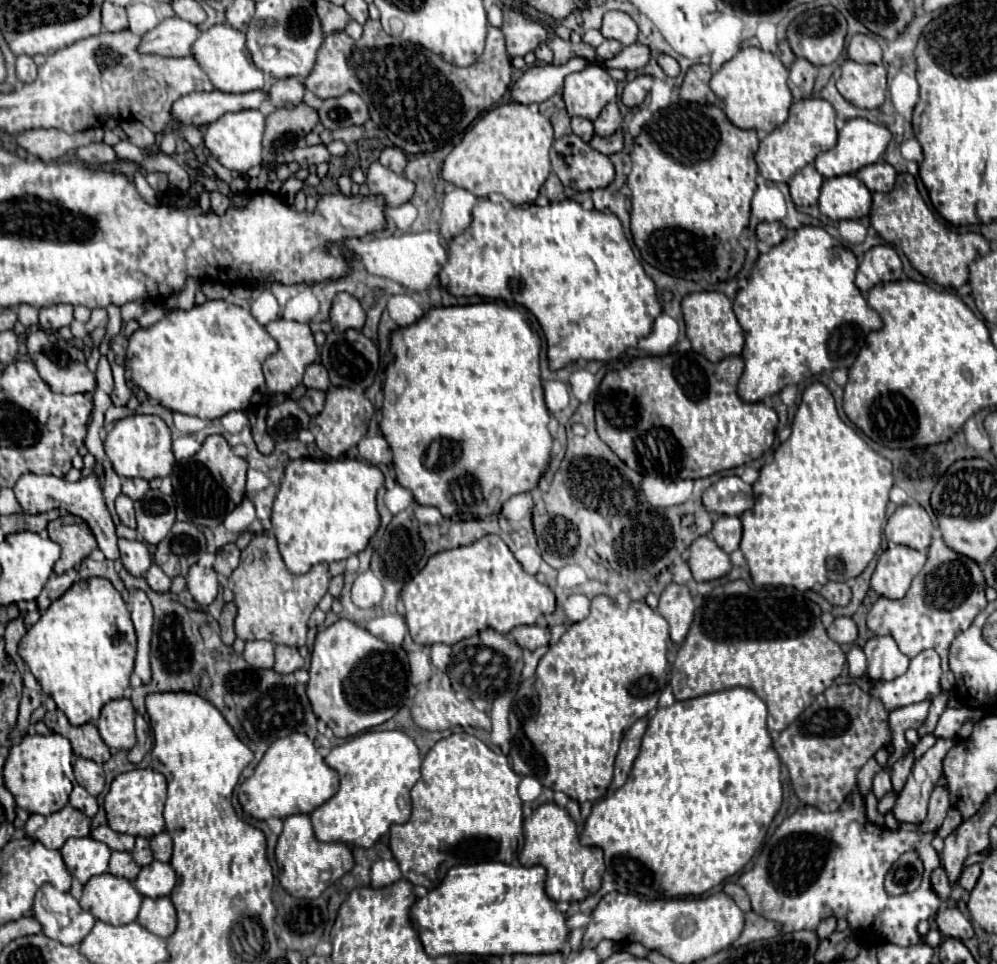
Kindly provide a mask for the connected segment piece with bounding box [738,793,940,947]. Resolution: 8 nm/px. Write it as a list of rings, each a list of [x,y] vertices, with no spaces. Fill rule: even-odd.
[[[852,793],[850,803],[842,803],[834,813],[824,813],[816,807],[806,805],[798,809],[794,815],[786,817],[784,823],[774,831],[774,835],[762,847],[762,853],[758,855],[756,865],[750,871],[742,873],[738,879],[738,883],[746,889],[752,901],[752,911],[762,915],[764,919],[780,923],[782,933],[816,929],[822,919],[836,915],[836,917],[846,917],[848,923],[858,931],[870,929],[870,935],[874,935],[878,941],[896,943],[904,947],[920,943],[920,935],[916,931],[918,921],[934,917],[940,907],[940,899],[930,887],[930,873],[936,867],[940,867],[938,853],[930,845],[934,833],[920,833],[918,827],[910,823],[902,823],[900,831],[890,831],[888,827],[876,827],[866,821],[868,819],[866,819],[860,793]],[[908,849],[916,849],[920,859],[924,861],[922,885],[912,893],[892,897],[884,891],[884,885],[882,885],[884,875],[886,875],[886,869],[890,869],[890,865]]]

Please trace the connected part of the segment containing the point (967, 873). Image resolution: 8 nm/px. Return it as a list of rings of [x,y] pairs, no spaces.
[[[970,865],[970,867],[966,867],[962,871],[958,885],[964,887],[966,891],[972,891],[974,885],[976,885],[976,881],[978,881],[978,877],[980,877],[980,865]]]

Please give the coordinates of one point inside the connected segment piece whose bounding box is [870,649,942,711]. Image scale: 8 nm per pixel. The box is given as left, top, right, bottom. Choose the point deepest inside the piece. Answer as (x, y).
(922, 680)

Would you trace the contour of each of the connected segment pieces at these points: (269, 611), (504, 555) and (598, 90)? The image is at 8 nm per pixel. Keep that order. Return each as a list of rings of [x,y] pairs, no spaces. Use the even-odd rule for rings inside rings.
[[[272,533],[256,535],[242,551],[240,565],[230,577],[230,589],[234,591],[234,603],[238,607],[236,635],[244,641],[266,639],[276,645],[304,647],[308,619],[318,601],[326,595],[330,579],[332,575],[326,563],[314,565],[306,575],[292,575],[280,557],[276,537]]]
[[[486,535],[472,545],[432,555],[426,567],[404,585],[402,601],[406,607],[404,619],[410,627],[414,643],[418,645],[454,645],[456,641],[472,637],[486,627],[492,627],[498,633],[506,635],[516,625],[534,625],[540,615],[550,615],[556,611],[556,595],[546,585],[538,583],[534,575],[528,575],[522,569],[508,545],[498,535]]]
[[[588,65],[584,71],[578,71],[578,73],[572,73],[572,75],[566,77],[564,95],[562,97],[564,97],[566,111],[568,111],[570,117],[578,115],[578,117],[594,121],[600,115],[600,111],[604,109],[604,105],[608,101],[616,99],[616,81],[610,77],[610,73],[604,67]]]

